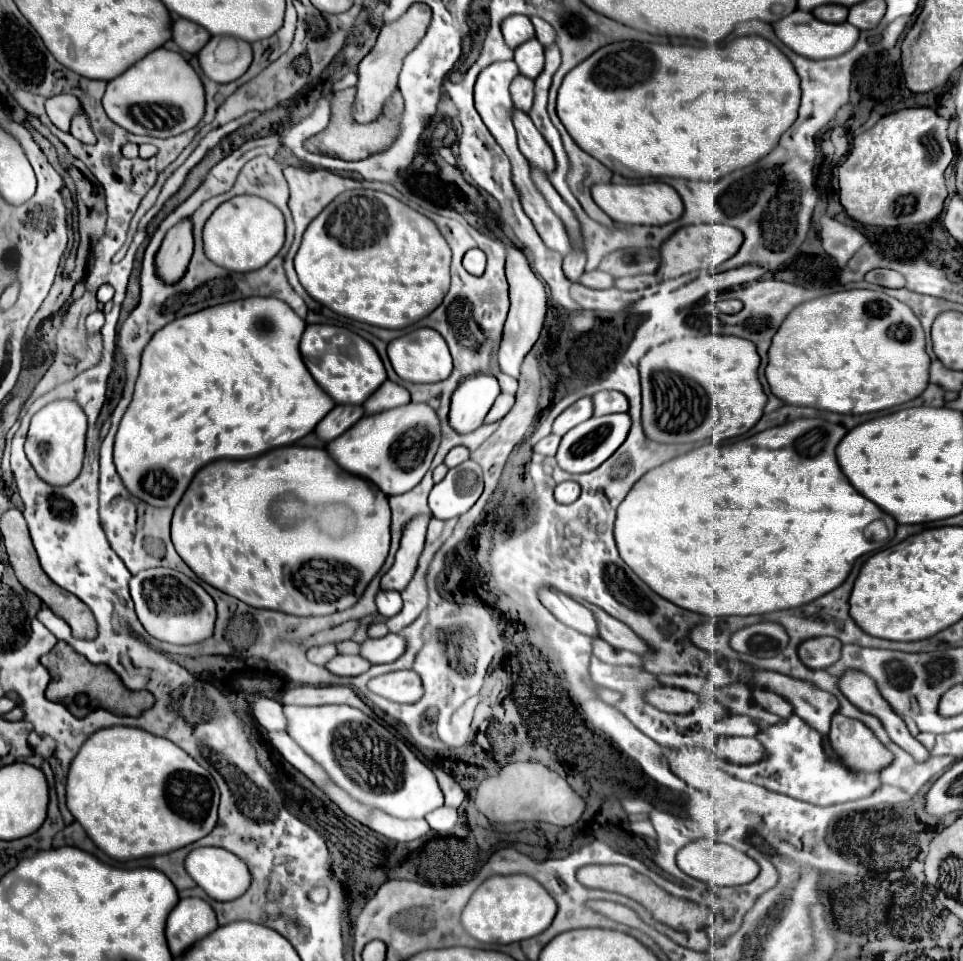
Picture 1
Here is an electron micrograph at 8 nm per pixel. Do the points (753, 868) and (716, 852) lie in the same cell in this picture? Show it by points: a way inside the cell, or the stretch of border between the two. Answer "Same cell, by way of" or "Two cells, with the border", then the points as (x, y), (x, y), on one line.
Same cell, by way of (735, 856)

